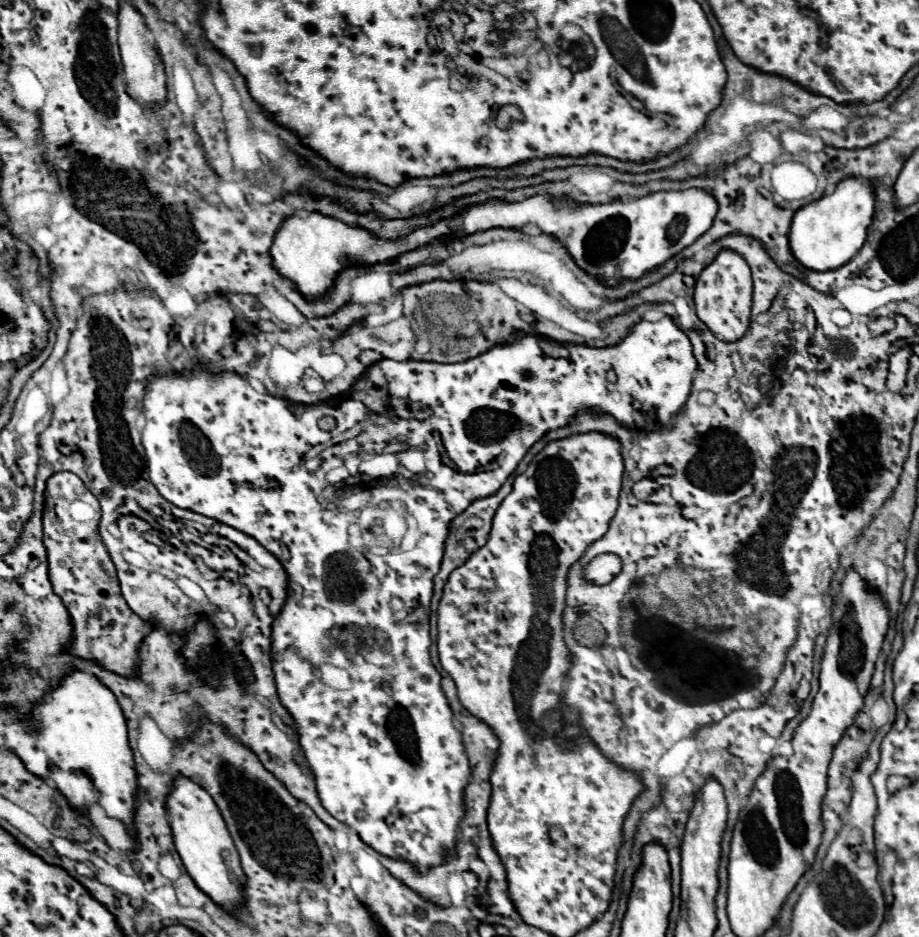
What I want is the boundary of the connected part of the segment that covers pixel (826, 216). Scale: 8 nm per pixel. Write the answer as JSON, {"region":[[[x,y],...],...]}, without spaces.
{"region":[[[850,177],[840,181],[832,193],[798,209],[792,217],[788,243],[794,259],[810,271],[834,271],[850,261],[864,245],[866,229],[874,215],[874,189],[868,181]]]}

